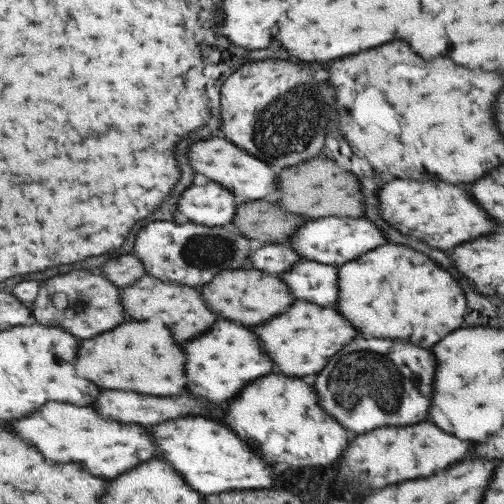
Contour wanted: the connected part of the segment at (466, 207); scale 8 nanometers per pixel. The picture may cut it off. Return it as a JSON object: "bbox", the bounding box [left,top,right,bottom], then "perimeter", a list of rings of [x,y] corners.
{"bbox":[378,178,496,248],"perimeter":[[[400,178],[388,184],[384,183],[378,194],[380,194],[379,209],[383,220],[401,233],[416,236],[436,248],[452,248],[482,234],[486,236],[496,228],[492,216],[472,198],[468,184]]]}

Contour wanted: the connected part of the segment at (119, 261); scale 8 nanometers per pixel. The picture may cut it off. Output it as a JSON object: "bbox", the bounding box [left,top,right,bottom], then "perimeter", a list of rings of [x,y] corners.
{"bbox":[97,254,146,288],"perimeter":[[[134,254],[107,260],[106,263],[98,267],[97,270],[120,288],[128,286],[128,284],[132,284],[134,280],[138,280],[138,278],[146,275],[144,263],[138,260]]]}

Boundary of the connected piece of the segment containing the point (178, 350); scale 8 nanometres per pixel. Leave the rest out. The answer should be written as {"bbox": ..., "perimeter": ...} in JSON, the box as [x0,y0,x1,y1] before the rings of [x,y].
{"bbox":[76,320,186,396],"perimeter":[[[128,320],[118,324],[118,328],[106,332],[104,336],[96,336],[92,340],[84,340],[78,360],[76,360],[76,370],[80,376],[92,380],[94,384],[110,390],[134,390],[140,394],[152,394],[152,396],[174,396],[180,394],[186,386],[186,366],[184,366],[184,352],[182,352],[182,342],[174,338],[170,332],[170,326],[166,326],[162,320]]]}

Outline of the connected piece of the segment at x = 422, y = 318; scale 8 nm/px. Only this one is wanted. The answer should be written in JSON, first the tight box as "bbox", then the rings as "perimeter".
{"bbox":[335,243,466,348],"perimeter":[[[386,243],[338,266],[338,300],[335,308],[352,320],[352,324],[374,338],[404,338],[422,348],[434,346],[438,340],[460,328],[466,314],[466,294],[454,274],[442,270],[432,258],[404,244]]]}

